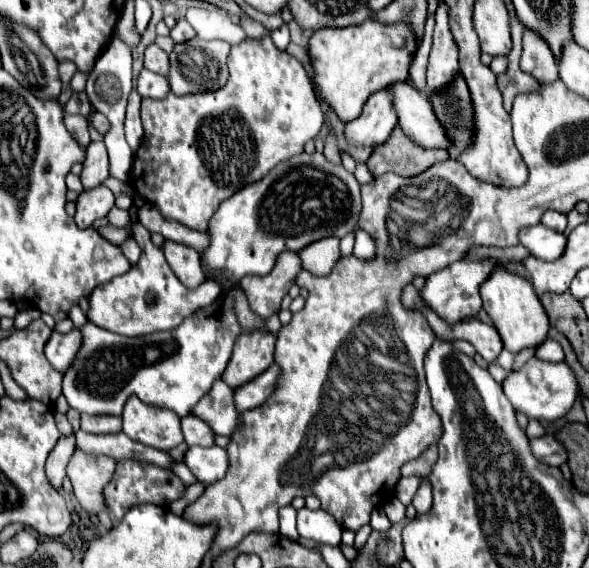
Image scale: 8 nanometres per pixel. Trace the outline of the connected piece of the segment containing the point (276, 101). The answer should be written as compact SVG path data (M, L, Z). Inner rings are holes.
M262 37L262 39L244 39L238 45L232 45L232 51L228 55L228 69L230 69L230 77L228 83L212 93L196 93L196 95L182 95L176 97L174 93L170 93L166 99L142 99L142 127L144 127L144 137L142 143L138 147L138 151L134 153L134 163L128 175L128 183L132 187L132 191L136 193L136 197L142 197L146 203L154 205L164 219L174 219L178 223L184 223L192 229L198 231L206 231L208 229L208 221L214 215L214 211L218 209L218 203L228 199L230 195L234 195L236 191L244 189L250 183L260 181L270 169L274 169L280 161L286 161L288 157L300 155L304 151L304 145L308 141L312 141L318 133L320 133L320 125L324 121L324 113L320 111L320 103L314 97L314 89L312 89L312 81L310 77L306 77L306 69L302 67L302 63L298 63L292 55L288 55L286 51L276 49L276 45L272 43L270 37Z

